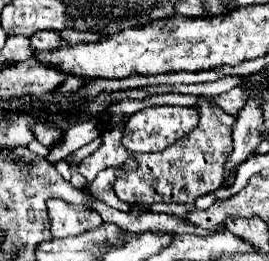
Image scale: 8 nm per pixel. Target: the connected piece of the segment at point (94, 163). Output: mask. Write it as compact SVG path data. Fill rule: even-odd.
M115 128L111 132L105 132L101 146L91 156L85 158L85 164L81 164L81 176L85 176L87 182L91 184L99 170L107 166L121 168L127 160L129 152L121 148L121 128Z

